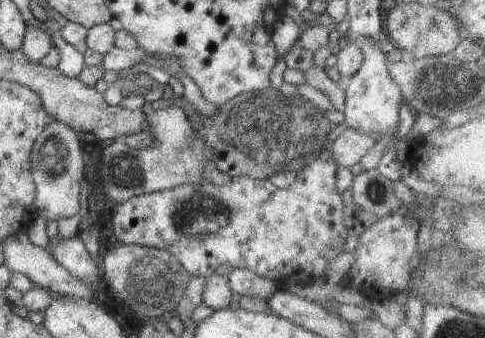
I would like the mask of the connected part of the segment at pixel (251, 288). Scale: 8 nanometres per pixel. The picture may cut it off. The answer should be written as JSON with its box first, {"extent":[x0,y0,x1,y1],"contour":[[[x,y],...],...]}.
{"extent":[228,269,277,301],"contour":[[[232,269],[228,275],[233,293],[269,301],[275,295],[277,282],[263,279],[246,269]]]}

